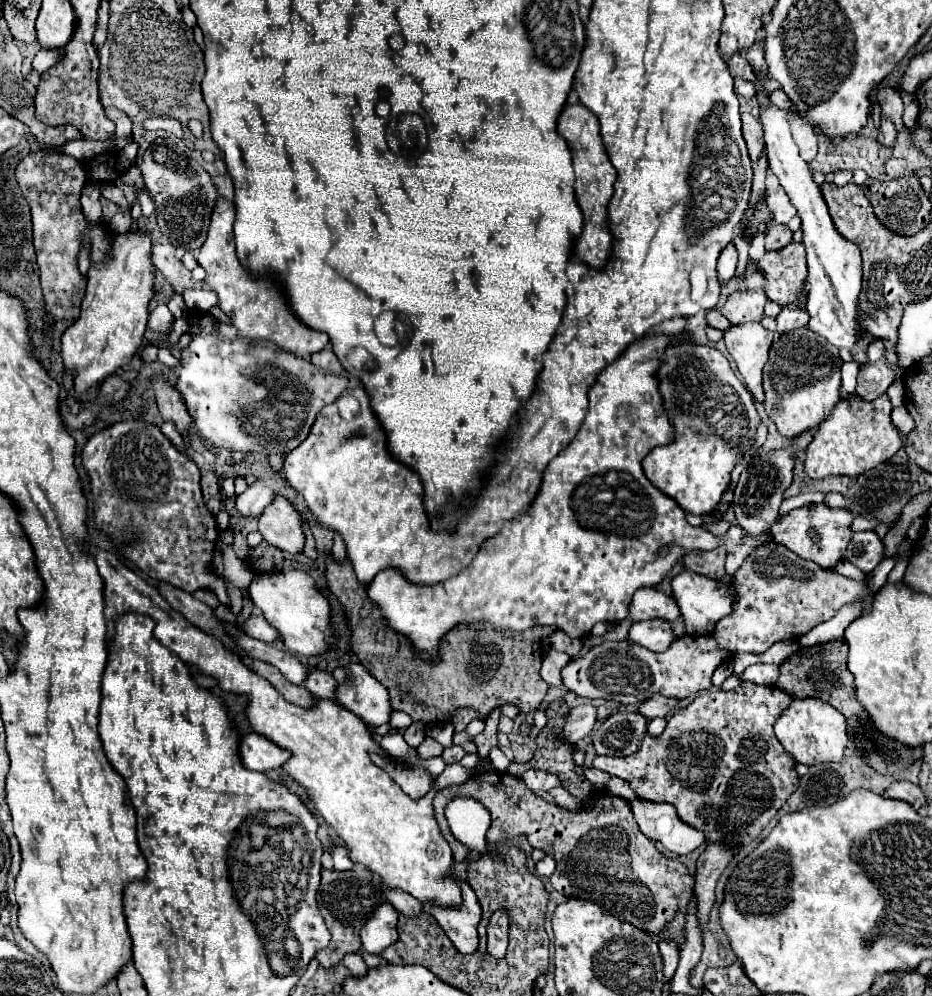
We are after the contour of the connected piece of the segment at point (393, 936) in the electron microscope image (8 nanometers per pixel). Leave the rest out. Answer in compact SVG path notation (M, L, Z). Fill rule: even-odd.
M381 904L375 916L361 928L363 950L369 954L381 954L387 946L397 942L397 918L399 912L389 904Z

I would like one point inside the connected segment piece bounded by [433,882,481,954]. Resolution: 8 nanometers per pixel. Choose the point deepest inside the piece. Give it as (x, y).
(460, 924)

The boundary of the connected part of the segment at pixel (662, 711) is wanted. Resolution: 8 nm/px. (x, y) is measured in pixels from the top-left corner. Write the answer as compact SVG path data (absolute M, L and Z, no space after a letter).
M653 694L653 698L645 700L645 702L639 706L639 712L641 712L647 720L667 718L673 710L677 710L677 706L679 706L677 698L661 698L661 694Z

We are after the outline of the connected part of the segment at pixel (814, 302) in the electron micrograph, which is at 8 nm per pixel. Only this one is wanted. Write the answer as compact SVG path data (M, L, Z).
M769 106L761 112L761 124L765 130L765 152L769 158L771 172L779 178L781 186L789 194L791 204L797 208L803 230L803 246L807 250L807 312L811 316L809 328L827 338L837 348L855 348L861 340L861 316L859 316L859 296L861 296L861 250L857 244L841 238L833 220L829 218L827 204L821 196L819 186L813 182L809 166L799 156L799 148L791 136L785 110Z

